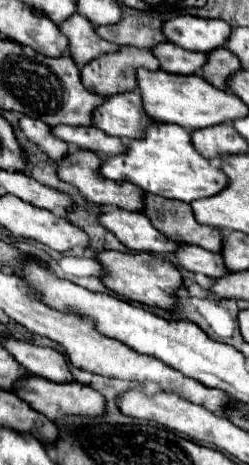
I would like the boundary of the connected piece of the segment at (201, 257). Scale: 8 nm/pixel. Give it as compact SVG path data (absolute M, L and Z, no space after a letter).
M182 244L180 250L176 252L176 258L182 268L192 270L192 272L202 272L210 278L224 278L230 274L230 270L224 264L222 254L212 254L200 246Z

